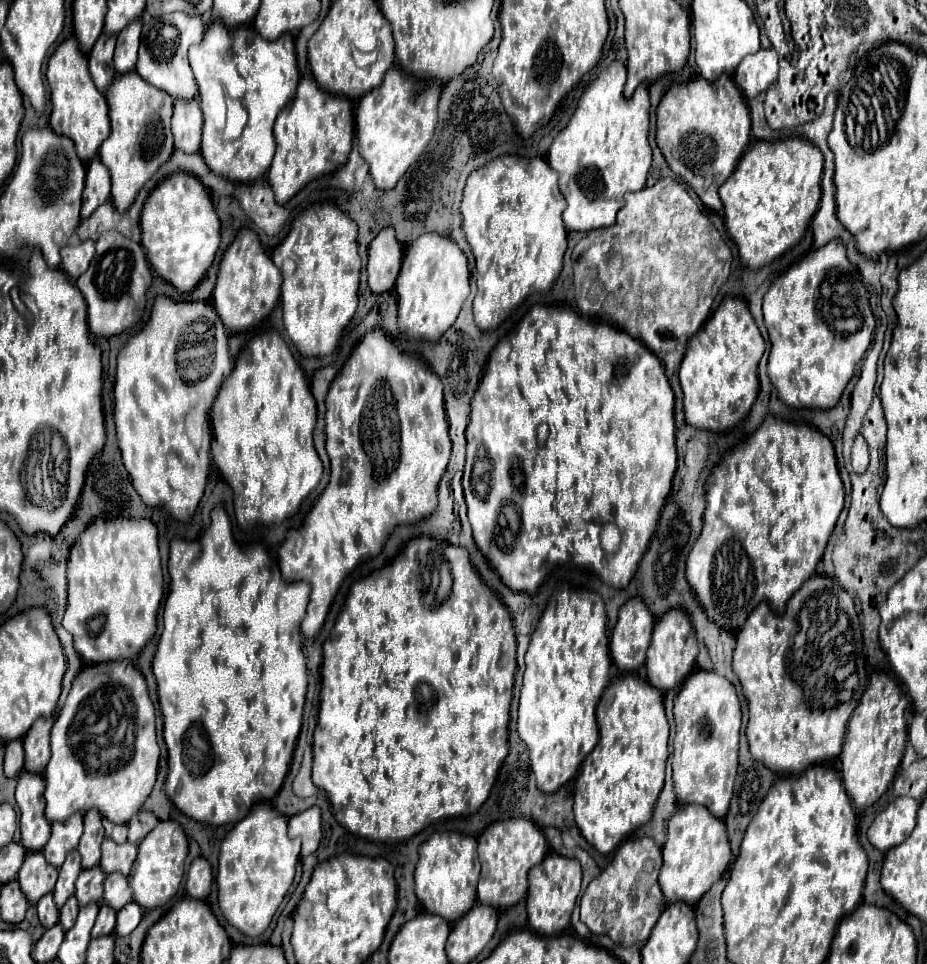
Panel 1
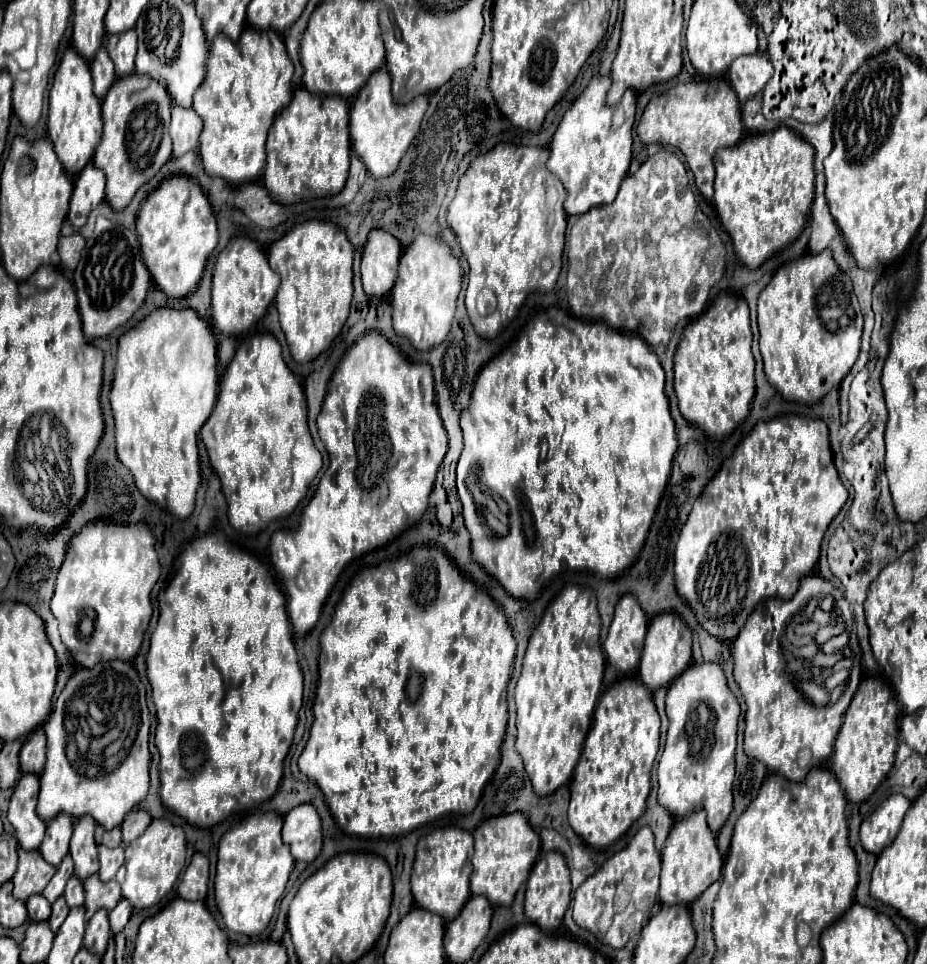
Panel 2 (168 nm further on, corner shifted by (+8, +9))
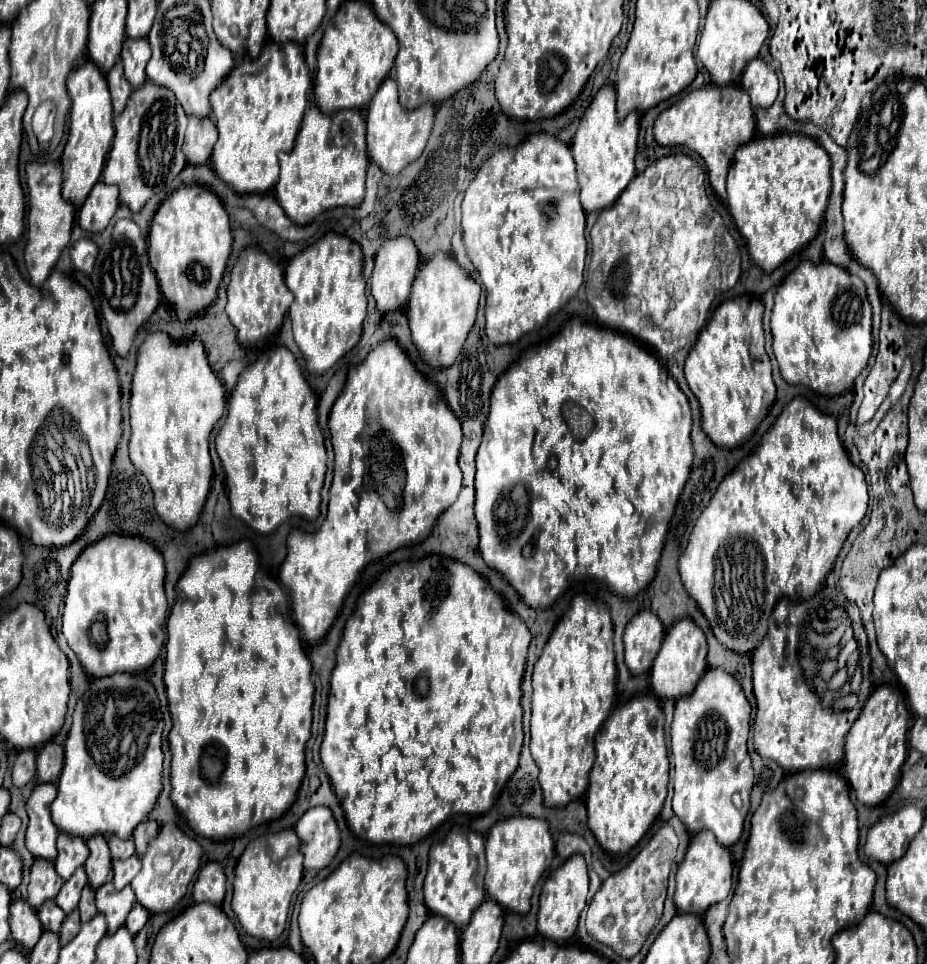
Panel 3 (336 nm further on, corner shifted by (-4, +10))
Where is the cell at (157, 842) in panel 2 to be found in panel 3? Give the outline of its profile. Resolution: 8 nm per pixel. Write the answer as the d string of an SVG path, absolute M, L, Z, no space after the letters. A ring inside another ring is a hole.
M165 824L161 828L159 836L149 844L143 858L145 858L145 860L141 860L143 868L141 868L139 876L131 882L131 886L135 890L135 896L137 896L137 902L143 904L151 914L169 912L185 896L189 882L193 880L195 872L199 870L201 846L193 838L183 834L175 824ZM157 858L169 858L167 872L161 872L157 868Z

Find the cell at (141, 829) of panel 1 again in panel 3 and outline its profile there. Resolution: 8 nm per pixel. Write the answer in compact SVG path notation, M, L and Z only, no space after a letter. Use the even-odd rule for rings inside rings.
M145 820L141 822L135 832L133 832L133 840L135 840L135 854L137 856L143 856L145 850L147 850L147 844L159 834L159 824L155 820Z

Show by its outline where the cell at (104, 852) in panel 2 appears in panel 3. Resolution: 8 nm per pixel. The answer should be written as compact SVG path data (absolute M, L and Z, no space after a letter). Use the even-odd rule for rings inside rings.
M131 856L127 860L115 860L113 862L113 884L117 890L123 890L141 870L141 858Z

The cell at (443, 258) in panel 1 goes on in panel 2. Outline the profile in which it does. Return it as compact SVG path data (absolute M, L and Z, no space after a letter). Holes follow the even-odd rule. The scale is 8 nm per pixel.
M419 233L413 243L405 247L399 259L399 277L389 295L395 333L407 337L419 351L439 345L449 333L461 281L461 265L459 259L453 257L451 247L439 237Z

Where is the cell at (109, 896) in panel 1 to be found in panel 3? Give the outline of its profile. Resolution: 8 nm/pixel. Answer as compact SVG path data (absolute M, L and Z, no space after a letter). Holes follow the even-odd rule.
M107 882L95 892L95 902L97 902L99 912L107 920L109 932L115 934L121 926L125 926L125 918L131 906L135 904L135 894L131 886L125 886L123 890L115 890L115 886Z

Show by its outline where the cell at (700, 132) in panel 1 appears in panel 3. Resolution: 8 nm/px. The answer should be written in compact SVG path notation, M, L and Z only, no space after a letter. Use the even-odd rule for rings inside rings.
M735 84L723 88L705 86L701 90L693 90L659 114L653 134L661 146L685 144L687 148L695 150L707 162L711 188L719 194L719 198L725 198L725 178L735 148L737 144L747 144L755 136L755 114L749 104L749 94Z

